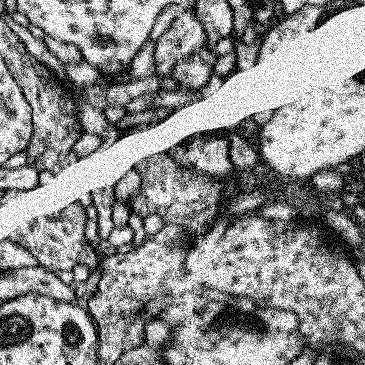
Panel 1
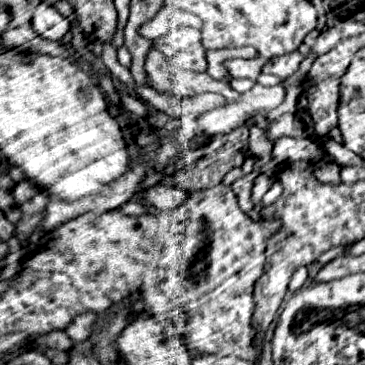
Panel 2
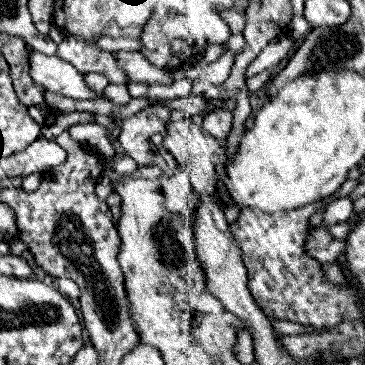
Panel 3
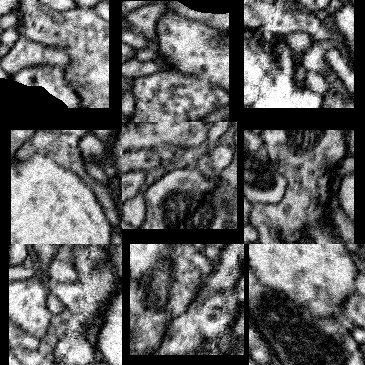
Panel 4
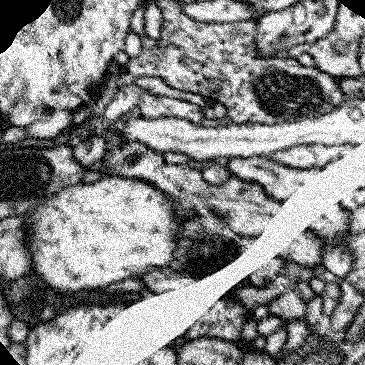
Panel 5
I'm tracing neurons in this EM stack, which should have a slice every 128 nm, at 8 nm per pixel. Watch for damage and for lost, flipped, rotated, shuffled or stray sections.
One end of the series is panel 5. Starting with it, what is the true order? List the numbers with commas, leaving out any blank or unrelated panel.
5, 4, 3, 2, 1

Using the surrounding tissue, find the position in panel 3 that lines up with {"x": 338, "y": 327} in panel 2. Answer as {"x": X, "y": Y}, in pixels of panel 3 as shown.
{"x": 21, "y": 329}

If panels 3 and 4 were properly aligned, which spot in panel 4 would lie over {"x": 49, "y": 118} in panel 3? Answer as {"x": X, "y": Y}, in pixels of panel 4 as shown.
{"x": 268, "y": 226}

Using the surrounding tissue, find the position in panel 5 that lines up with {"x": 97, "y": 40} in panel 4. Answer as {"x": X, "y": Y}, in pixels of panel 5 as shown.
{"x": 102, "y": 45}

